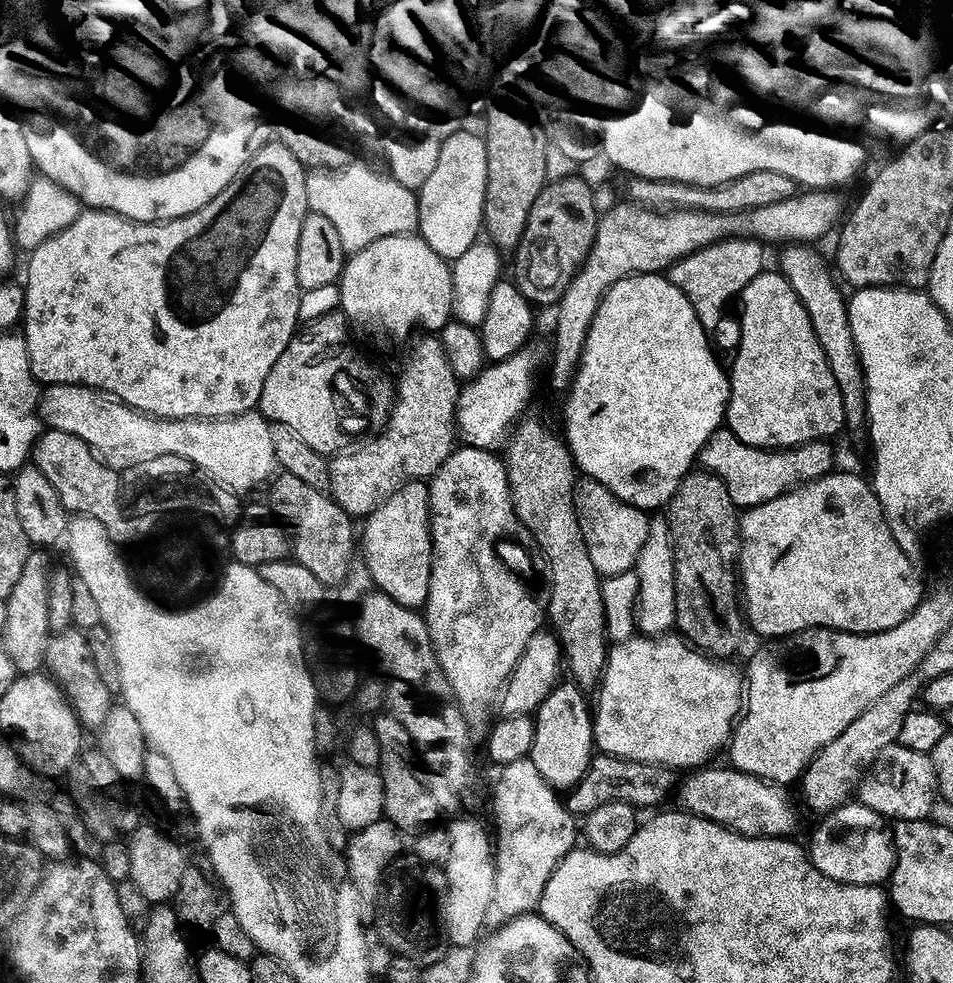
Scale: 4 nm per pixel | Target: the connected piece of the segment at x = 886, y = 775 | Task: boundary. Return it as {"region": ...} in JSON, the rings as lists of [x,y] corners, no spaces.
{"region":[[[903,742],[886,746],[879,759],[865,769],[852,786],[850,800],[853,804],[882,810],[898,821],[929,815],[934,808],[934,789],[933,776],[928,772],[925,757],[910,750]]]}

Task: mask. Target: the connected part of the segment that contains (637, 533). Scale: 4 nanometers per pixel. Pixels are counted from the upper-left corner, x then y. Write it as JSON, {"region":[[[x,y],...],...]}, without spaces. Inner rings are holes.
{"region":[[[576,478],[572,481],[570,510],[575,529],[578,530],[578,538],[582,538],[582,546],[586,546],[590,566],[594,566],[597,576],[601,578],[616,576],[633,567],[634,557],[642,540],[641,513],[637,509],[622,502],[622,498],[610,494],[610,490],[589,480]]]}

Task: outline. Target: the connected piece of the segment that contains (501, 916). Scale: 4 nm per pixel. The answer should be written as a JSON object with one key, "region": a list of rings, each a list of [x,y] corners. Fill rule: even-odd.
{"region":[[[525,758],[503,765],[499,798],[500,873],[490,914],[480,927],[483,933],[494,930],[525,906],[543,901],[544,895],[553,891],[558,874],[578,852],[578,820],[572,817],[572,808],[568,805],[571,803],[542,782],[535,759]]]}

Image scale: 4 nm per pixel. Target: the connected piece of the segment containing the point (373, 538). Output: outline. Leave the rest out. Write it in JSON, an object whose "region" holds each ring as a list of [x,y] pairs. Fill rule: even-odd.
{"region":[[[423,479],[404,480],[366,509],[358,530],[358,556],[370,574],[371,587],[396,605],[419,609],[424,603],[430,570],[430,530]]]}

